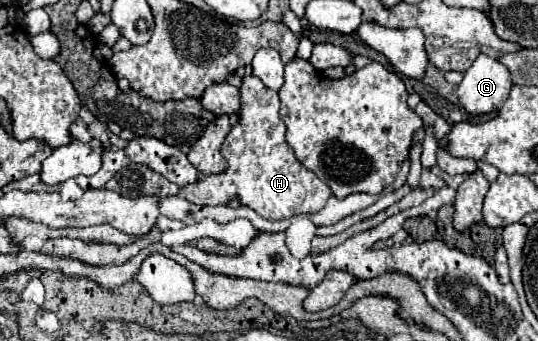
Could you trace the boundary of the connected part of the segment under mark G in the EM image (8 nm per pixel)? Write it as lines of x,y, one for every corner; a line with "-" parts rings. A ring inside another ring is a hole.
479,55
465,71
457,97
467,113
485,115
503,107
511,85
511,73
499,59

